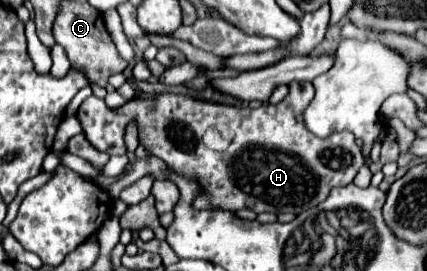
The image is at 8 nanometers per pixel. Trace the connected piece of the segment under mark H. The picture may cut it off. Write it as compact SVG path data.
M289 85L289 95L279 103L263 103L259 109L249 107L231 107L231 105L217 105L199 101L189 95L175 95L175 93L159 93L159 95L145 95L143 99L131 99L121 109L109 109L103 99L91 95L79 107L79 121L87 141L107 153L107 155L125 155L127 147L123 141L125 125L129 119L139 121L139 139L143 141L145 149L153 155L159 155L171 169L177 173L195 177L199 185L203 185L203 193L195 199L195 209L253 209L255 213L295 213L307 211L317 207L321 201L327 199L333 187L345 187L353 181L357 171L363 165L361 147L355 143L351 133L333 133L331 137L319 139L313 133L303 129L303 107L313 97L313 85Z

